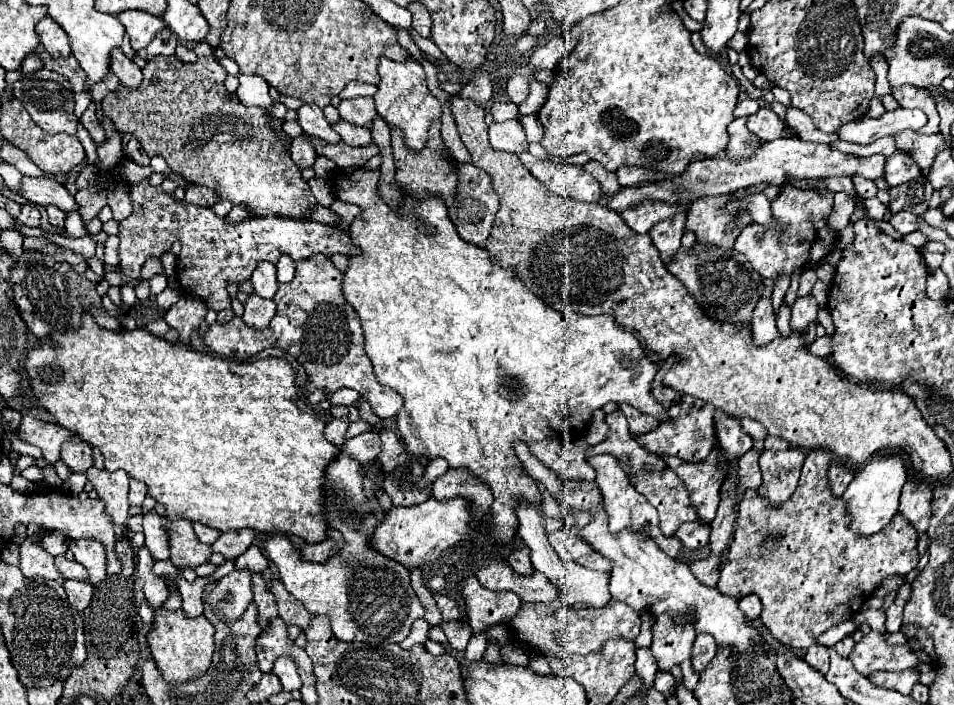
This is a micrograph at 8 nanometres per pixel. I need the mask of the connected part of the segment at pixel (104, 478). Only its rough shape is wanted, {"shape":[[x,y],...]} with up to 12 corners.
{"shape":[[91,466],[87,480],[113,516],[115,536],[131,536],[127,528],[125,470],[107,472]]}

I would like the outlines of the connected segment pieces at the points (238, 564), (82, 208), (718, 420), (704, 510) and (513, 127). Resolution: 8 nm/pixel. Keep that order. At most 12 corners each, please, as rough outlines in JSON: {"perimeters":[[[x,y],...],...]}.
{"perimeters":[[[253,544],[235,560],[235,568],[249,568],[261,574],[269,560]],[[89,186],[75,194],[83,222],[107,204],[107,190]],[[715,414],[715,432],[727,460],[753,446],[739,420]],[[717,452],[707,462],[663,458],[685,482],[697,522],[709,524],[719,506]],[[519,120],[489,126],[491,148],[519,154],[527,150]]]}

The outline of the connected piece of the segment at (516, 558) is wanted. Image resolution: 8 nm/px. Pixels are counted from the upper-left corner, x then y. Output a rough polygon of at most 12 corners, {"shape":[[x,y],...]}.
{"shape":[[527,546],[513,550],[507,560],[517,574],[535,572]]}

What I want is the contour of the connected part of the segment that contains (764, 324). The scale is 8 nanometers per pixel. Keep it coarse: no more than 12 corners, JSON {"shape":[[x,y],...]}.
{"shape":[[769,298],[755,306],[751,332],[755,346],[779,336]]}

